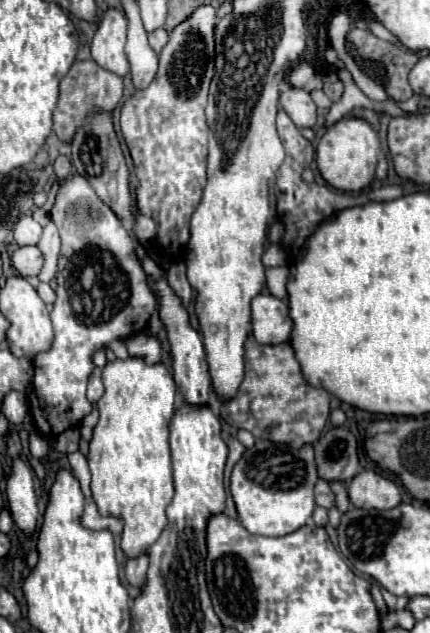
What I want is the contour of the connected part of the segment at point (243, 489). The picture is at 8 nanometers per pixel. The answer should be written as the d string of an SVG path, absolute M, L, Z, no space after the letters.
M255 440L255 444L243 452L241 460L235 464L231 472L229 488L241 524L251 534L263 536L285 536L299 530L313 514L313 488L317 478L317 464L313 462L311 444L291 448L281 446L281 442Z

